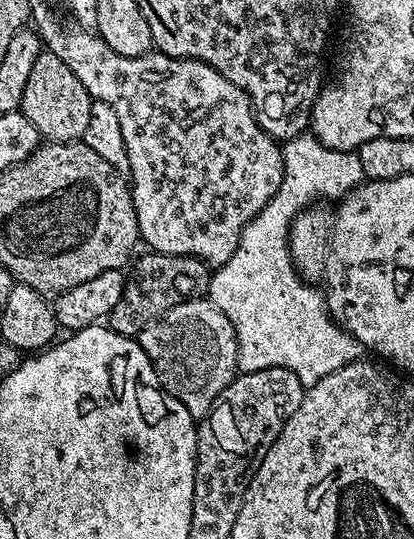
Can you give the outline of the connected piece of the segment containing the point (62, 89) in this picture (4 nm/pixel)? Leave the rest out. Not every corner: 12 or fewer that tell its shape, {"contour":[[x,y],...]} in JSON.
{"contour":[[44,49],[20,111],[45,140],[75,143],[93,102]]}

